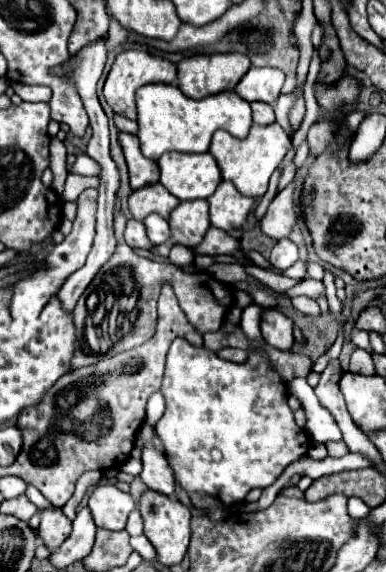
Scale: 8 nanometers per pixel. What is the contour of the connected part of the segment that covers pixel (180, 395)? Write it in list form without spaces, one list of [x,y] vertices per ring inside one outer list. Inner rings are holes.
[[[176,338],[168,350],[166,372],[162,380],[162,394],[166,398],[166,412],[156,424],[156,432],[166,448],[166,458],[174,470],[176,484],[186,492],[206,492],[224,504],[244,500],[252,488],[268,488],[282,472],[306,456],[312,440],[294,422],[288,406],[286,382],[270,370],[268,358],[260,352],[248,352],[250,358],[244,364],[226,362],[208,348],[196,348],[184,338]]]

